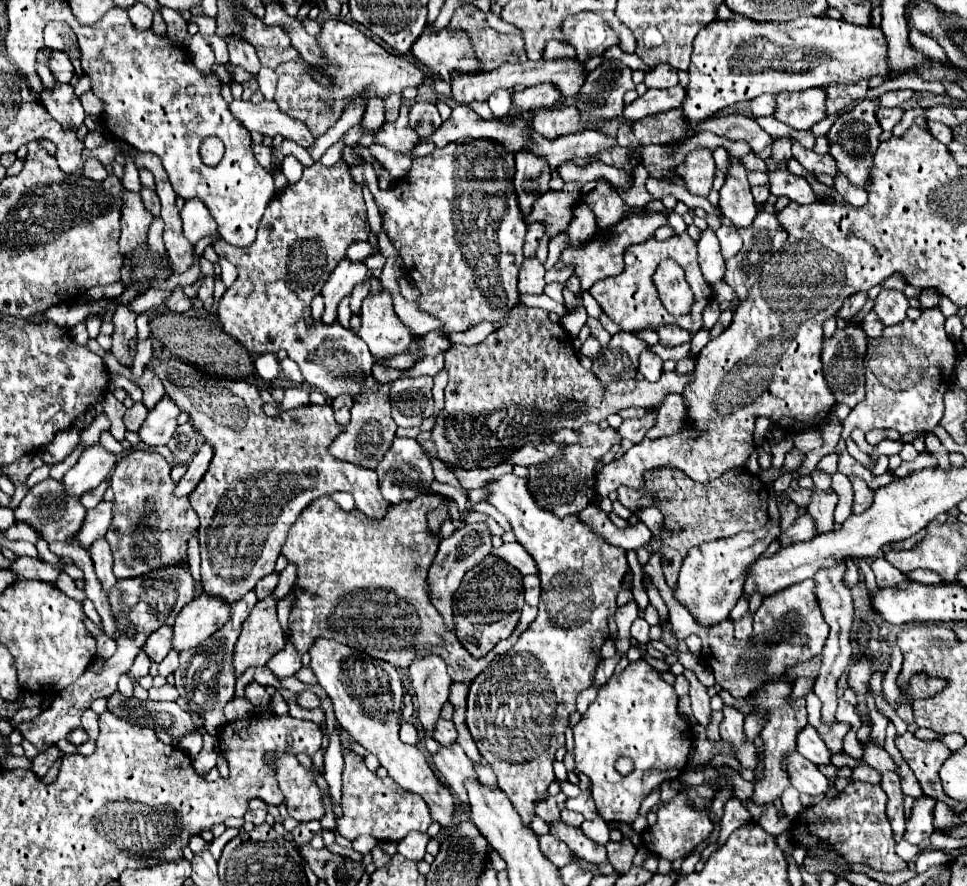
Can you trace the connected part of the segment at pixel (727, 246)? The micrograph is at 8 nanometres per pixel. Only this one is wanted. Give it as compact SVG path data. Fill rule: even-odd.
M721 226L717 230L717 238L721 242L721 254L723 254L725 260L733 258L741 250L741 246L743 246L743 240L741 240L739 232L733 226Z

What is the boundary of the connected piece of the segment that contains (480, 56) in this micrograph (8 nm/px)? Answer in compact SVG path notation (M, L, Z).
M463 4L451 16L449 30L465 30L473 42L477 60L481 62L481 72L491 72L505 62L527 60L525 44L519 34L501 34L489 28L485 12L473 4Z

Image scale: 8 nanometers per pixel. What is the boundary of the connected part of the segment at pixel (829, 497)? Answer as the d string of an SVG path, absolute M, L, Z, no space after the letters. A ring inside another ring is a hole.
M817 486L811 488L811 502L807 506L807 514L813 518L813 522L817 522L817 534L823 534L835 528L833 512L837 502L839 502L839 496L833 490L825 492L825 490L819 490Z

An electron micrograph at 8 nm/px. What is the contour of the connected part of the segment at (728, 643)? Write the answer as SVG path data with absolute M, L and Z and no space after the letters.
M659 554L651 556L649 562L643 566L643 574L651 578L661 598L669 606L669 624L673 634L677 634L677 638L681 640L686 639L689 634L697 634L701 638L703 654L715 674L715 682L733 698L749 698L749 694L753 694L757 686L765 686L765 682L775 682L777 678L783 678L787 670L791 670L795 664L807 662L821 654L829 634L829 626L823 622L823 614L813 592L813 580L805 580L777 594L765 596L759 608L759 618L753 624L751 638L741 642L733 636L733 622L729 618L715 626L701 626L675 598L671 598L673 590L665 582L659 558Z

